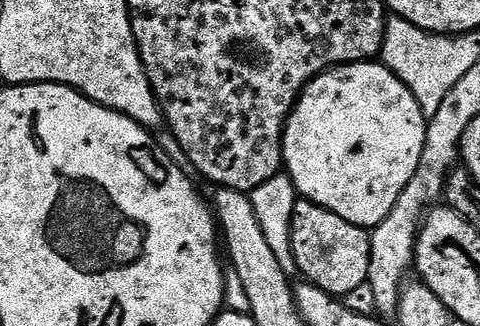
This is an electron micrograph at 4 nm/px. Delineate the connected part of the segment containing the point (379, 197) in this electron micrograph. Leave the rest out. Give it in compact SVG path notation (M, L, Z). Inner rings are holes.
M373 60L336 65L319 77L313 77L294 102L294 109L286 121L286 130L282 133L285 176L292 179L299 198L340 215L340 219L348 219L348 223L356 227L373 231L388 211L396 207L400 191L404 191L416 167L420 167L427 120L412 91L408 91L406 84L385 65Z

